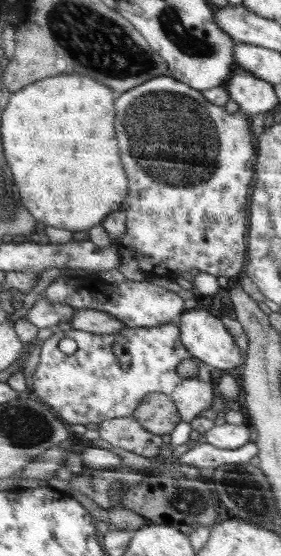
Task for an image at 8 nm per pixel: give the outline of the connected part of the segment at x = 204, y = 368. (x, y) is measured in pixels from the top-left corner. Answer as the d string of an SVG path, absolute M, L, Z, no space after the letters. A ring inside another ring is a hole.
M173 322L156 327L129 327L117 334L97 334L72 328L70 331L56 329L52 337L49 337L42 346L40 362L34 374L34 387L43 403L51 405L57 415L61 416L69 424L103 424L107 420L116 418L133 417L145 396L155 392L163 392L173 397L181 411L183 420L191 422L201 412L211 410L215 406L215 382L213 382L213 366L201 360L193 354L182 339L182 330L179 322ZM65 338L73 338L78 343L78 349L73 354L65 354L59 344ZM115 344L123 346L120 356L115 354ZM185 360L193 360L199 367L199 374L195 378L183 378L179 374L179 366Z

